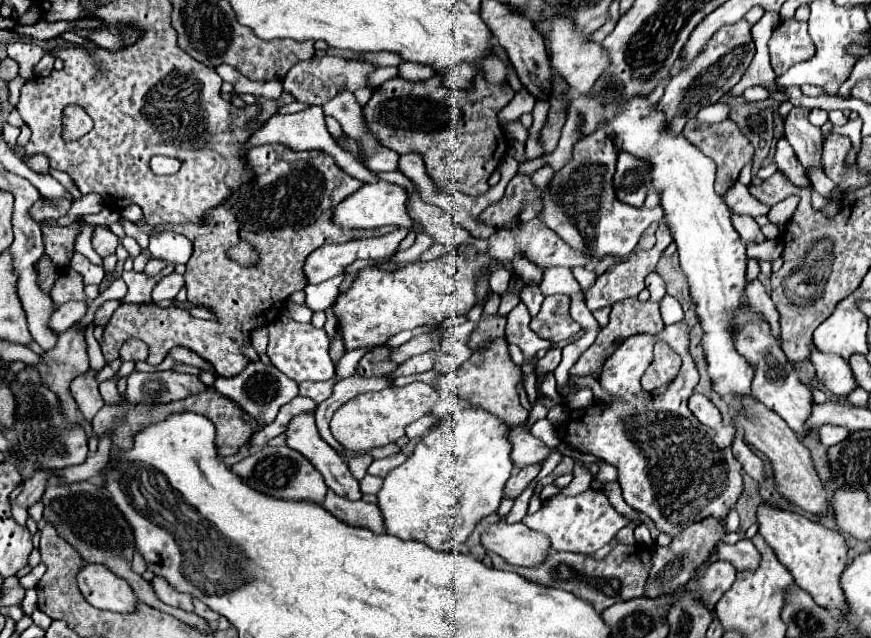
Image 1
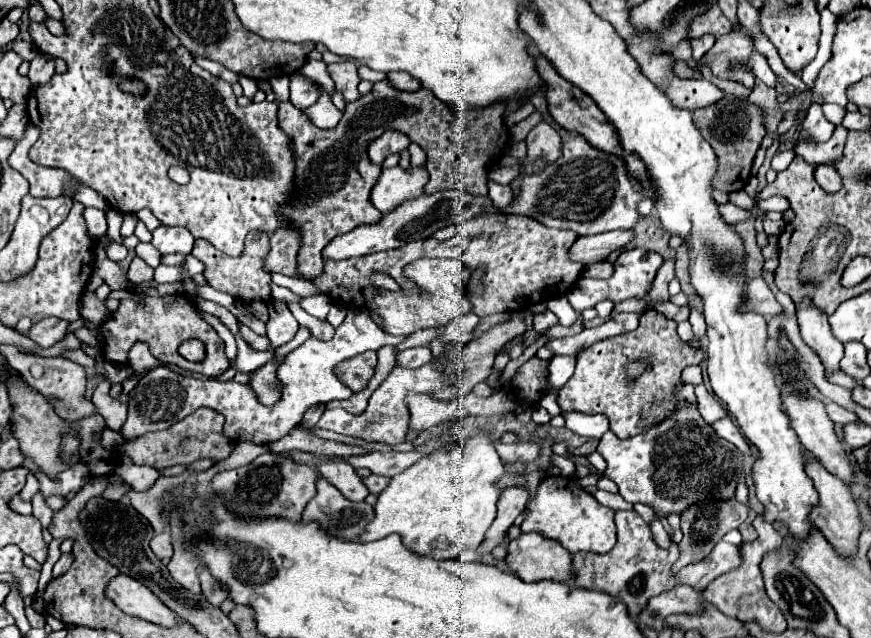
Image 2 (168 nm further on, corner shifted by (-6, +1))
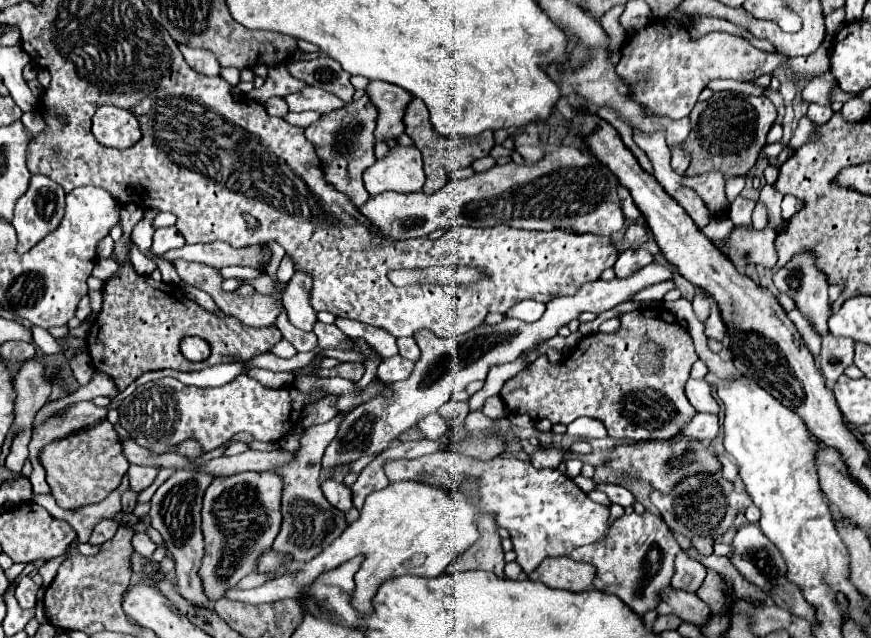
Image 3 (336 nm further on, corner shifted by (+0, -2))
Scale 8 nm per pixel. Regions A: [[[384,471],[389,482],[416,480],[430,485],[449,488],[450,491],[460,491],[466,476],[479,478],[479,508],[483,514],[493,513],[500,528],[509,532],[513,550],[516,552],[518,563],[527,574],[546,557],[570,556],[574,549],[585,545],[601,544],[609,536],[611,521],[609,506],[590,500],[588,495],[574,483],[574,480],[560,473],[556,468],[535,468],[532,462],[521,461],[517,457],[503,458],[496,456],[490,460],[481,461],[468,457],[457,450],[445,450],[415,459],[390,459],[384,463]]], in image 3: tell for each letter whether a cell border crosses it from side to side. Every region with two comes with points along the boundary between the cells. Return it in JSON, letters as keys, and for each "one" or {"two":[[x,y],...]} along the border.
{"A":"one"}

